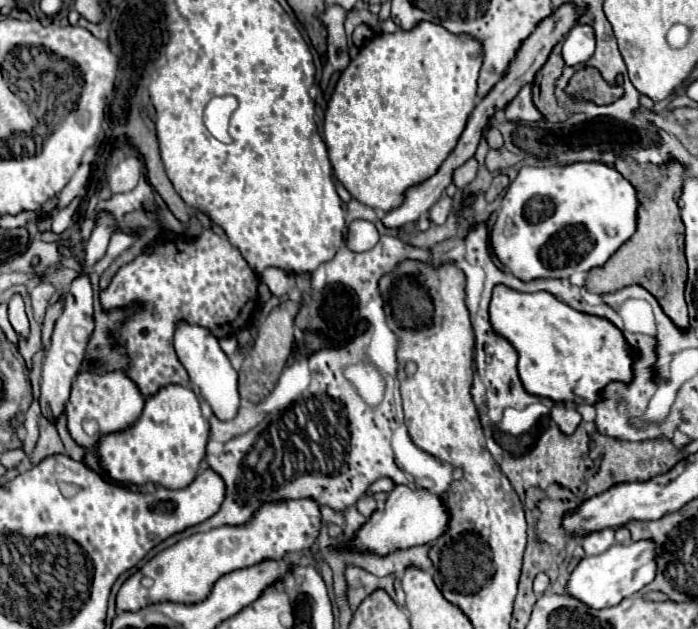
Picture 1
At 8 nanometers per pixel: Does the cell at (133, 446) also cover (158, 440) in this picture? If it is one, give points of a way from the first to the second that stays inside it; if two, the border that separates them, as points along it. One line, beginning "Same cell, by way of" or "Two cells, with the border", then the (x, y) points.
Same cell, by way of (144, 437)

